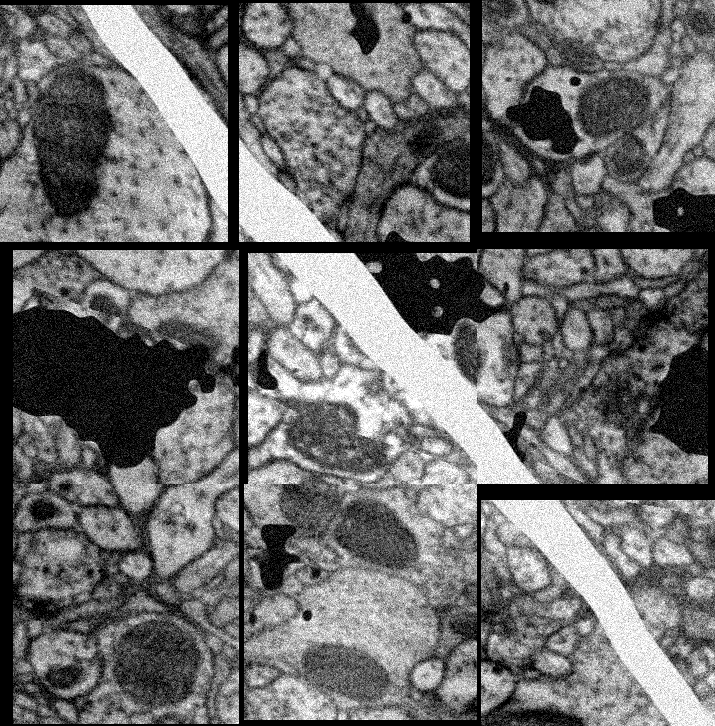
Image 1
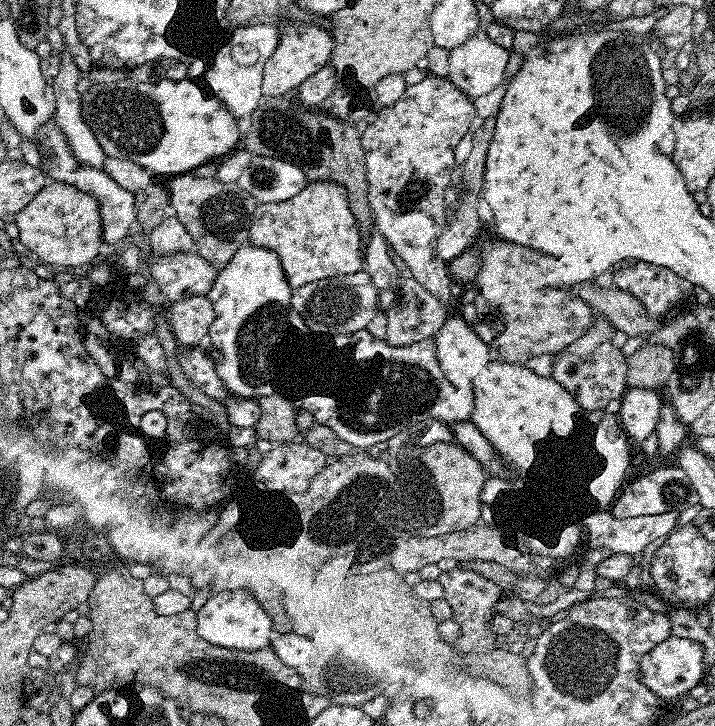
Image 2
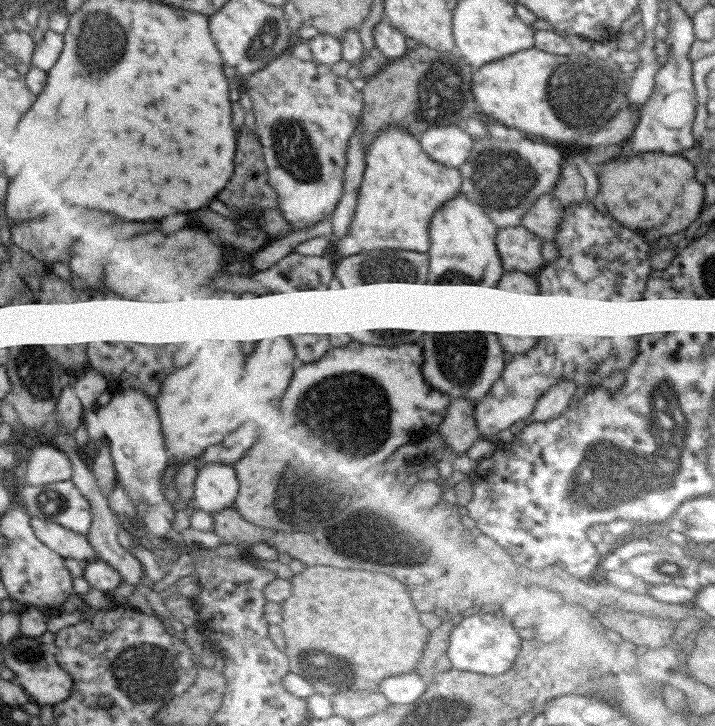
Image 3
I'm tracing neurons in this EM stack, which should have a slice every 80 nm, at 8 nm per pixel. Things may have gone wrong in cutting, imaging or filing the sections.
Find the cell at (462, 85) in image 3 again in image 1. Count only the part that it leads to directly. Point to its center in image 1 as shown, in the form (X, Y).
(387, 159)

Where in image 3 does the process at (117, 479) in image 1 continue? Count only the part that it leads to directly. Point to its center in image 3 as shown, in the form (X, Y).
(130, 440)

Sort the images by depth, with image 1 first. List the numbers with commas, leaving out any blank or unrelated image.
1, 2, 3

